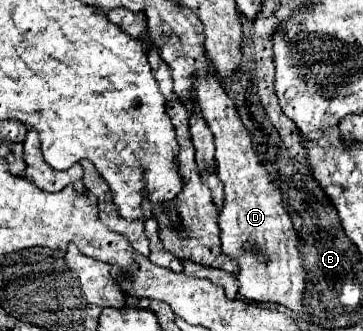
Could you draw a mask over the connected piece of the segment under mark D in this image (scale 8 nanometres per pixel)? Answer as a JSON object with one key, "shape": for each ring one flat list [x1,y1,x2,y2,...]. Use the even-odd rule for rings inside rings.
{"shape":[[215,76,197,80,195,96,201,116,215,136,217,176,225,184,223,212,219,216,221,244,223,254,233,258,239,266,239,270,233,272,239,282,239,294,247,300,277,302,297,312,301,310,301,294,305,290,305,268,298,250,297,233,281,202,281,192,259,162,251,136,237,116,235,102,225,94,221,82],[245,242,253,242,253,248,247,250]]}

